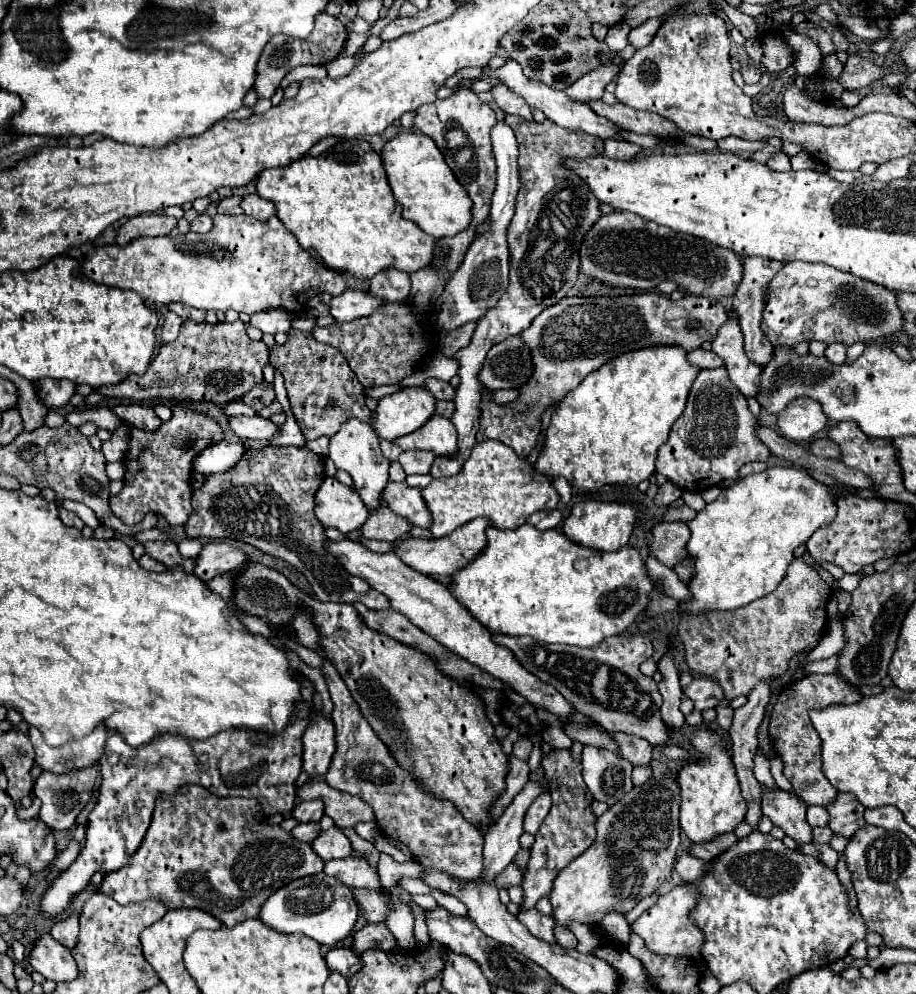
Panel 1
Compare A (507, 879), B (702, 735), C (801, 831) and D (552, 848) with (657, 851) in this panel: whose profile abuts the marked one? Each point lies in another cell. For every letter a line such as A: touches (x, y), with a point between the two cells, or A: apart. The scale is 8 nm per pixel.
A: apart
B: touches (680, 800)
C: apart
D: touches (575, 857)

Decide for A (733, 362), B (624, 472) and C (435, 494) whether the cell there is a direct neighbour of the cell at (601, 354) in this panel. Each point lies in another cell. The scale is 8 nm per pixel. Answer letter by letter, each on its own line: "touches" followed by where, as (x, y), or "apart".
A: touches (718, 329)
B: touches (616, 357)
C: touches (505, 444)

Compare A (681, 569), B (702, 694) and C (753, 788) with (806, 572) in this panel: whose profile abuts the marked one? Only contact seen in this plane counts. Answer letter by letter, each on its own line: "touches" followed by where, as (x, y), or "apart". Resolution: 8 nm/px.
A: apart
B: touches (716, 681)
C: touches (757, 685)

